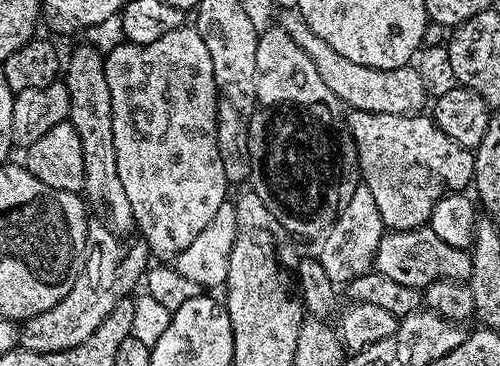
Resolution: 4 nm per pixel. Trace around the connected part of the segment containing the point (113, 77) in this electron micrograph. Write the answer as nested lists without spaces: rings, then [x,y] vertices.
[[[195,26],[170,30],[170,34],[162,34],[162,38],[158,38],[156,42],[150,42],[149,44],[123,42],[104,56],[106,86],[110,86],[114,158],[118,164],[118,179],[122,181],[122,187],[126,190],[126,199],[130,202],[130,210],[136,219],[135,227],[138,232],[140,228],[139,235],[148,243],[149,253],[155,259],[157,256],[158,259],[156,260],[160,262],[175,261],[177,254],[182,250],[186,250],[186,246],[190,246],[190,242],[194,242],[194,238],[198,238],[198,234],[202,234],[202,230],[206,230],[210,218],[214,218],[214,214],[218,214],[218,206],[222,206],[229,199],[230,185],[226,174],[222,170],[222,158],[218,150],[218,142],[212,144],[212,152],[208,152],[208,156],[192,156],[192,148],[184,148],[184,136],[188,136],[188,132],[184,132],[184,80],[196,80],[196,64],[208,64],[209,60],[210,50],[206,50],[206,42],[202,42]]]

